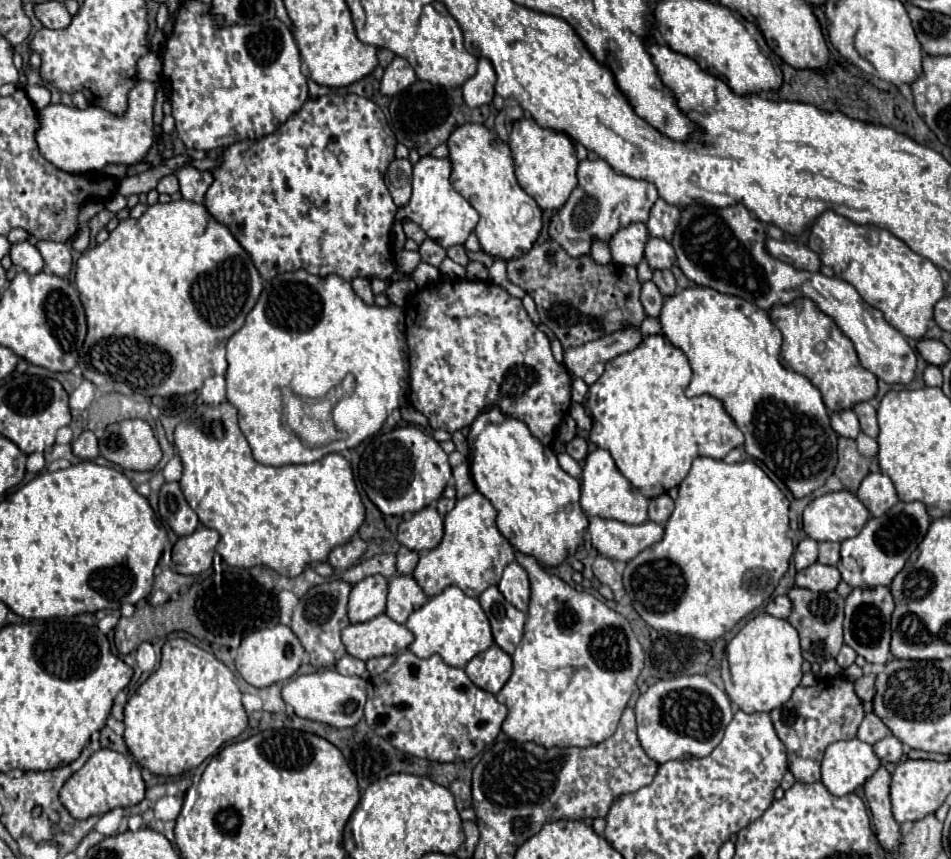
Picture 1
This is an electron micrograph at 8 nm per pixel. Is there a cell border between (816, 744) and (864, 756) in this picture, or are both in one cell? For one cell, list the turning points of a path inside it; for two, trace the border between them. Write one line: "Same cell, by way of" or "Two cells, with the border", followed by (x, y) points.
Two cells, with the border (821, 782), (821, 764), (826, 749), (836, 741), (857, 738)

